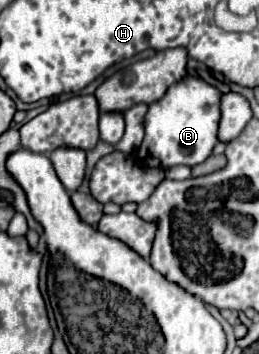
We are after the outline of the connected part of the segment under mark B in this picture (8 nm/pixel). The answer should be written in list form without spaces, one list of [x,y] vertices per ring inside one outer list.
[[[185,76],[175,82],[161,100],[149,104],[145,116],[145,138],[137,148],[137,158],[145,166],[171,168],[177,164],[197,166],[211,156],[213,146],[217,144],[217,126],[219,126],[219,102],[221,92],[207,84],[201,78]]]

